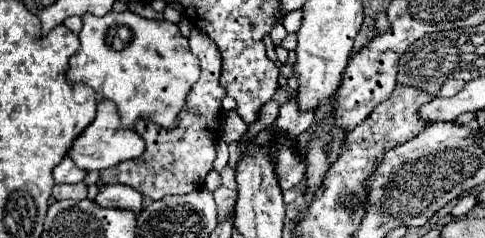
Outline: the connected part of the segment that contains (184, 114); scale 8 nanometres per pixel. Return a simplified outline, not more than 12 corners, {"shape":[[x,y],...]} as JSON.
{"shape":[[188,36],[200,78],[172,130],[138,120],[146,150],[100,172],[144,198],[204,184],[222,116],[220,54]]}

